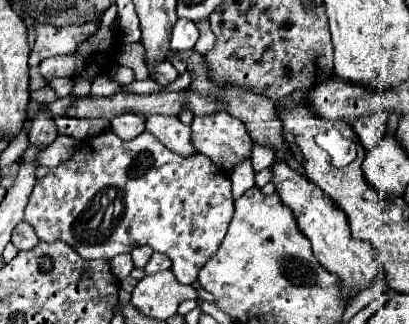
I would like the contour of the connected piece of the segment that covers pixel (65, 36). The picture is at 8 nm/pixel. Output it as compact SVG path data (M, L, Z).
M37 25L37 41L29 57L29 65L37 67L45 57L73 53L77 45L93 35L97 25L71 25L57 29L53 25Z

